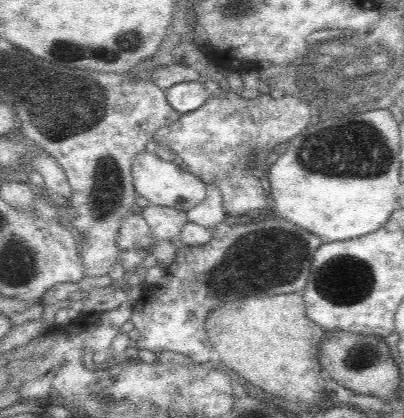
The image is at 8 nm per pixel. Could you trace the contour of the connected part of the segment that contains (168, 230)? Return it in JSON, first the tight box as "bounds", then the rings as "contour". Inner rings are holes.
{"bounds":[141,205,187,240],"contour":[[[149,205],[142,210],[141,216],[146,220],[154,238],[170,240],[180,235],[182,226],[187,222],[187,214],[173,208]]]}

